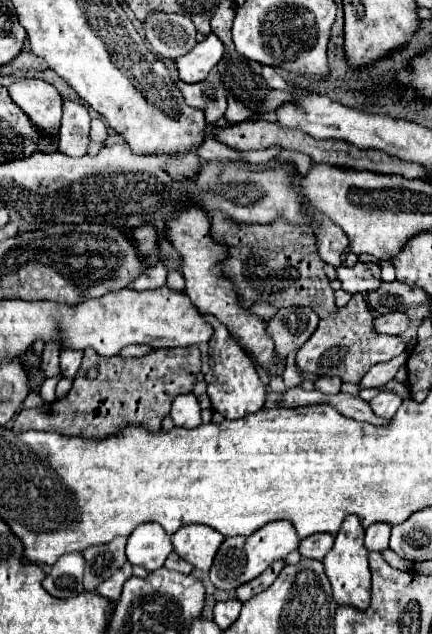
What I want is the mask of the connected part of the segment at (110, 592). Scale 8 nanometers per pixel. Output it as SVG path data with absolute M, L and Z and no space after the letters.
M125 563L125 567L121 567L121 571L117 571L115 575L111 575L107 581L103 581L99 587L97 587L97 593L111 599L111 601L117 601L121 597L121 589L123 589L123 583L133 577L133 565L131 563Z

